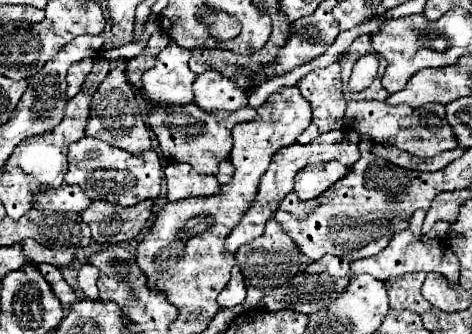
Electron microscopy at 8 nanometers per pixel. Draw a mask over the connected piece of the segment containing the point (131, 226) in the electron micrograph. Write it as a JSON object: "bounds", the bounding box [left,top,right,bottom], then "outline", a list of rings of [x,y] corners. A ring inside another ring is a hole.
{"bounds":[80,199,152,243],"outline":[[[148,199],[140,201],[140,205],[120,209],[120,205],[108,205],[108,201],[92,201],[80,217],[90,227],[96,243],[120,243],[136,239],[146,229],[152,205]]]}

